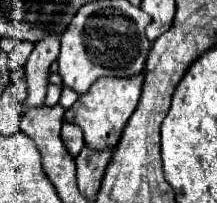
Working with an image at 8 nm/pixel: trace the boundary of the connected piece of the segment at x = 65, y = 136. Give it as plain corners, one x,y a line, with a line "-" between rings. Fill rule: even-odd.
72,123
62,125
62,141
64,141
64,145
66,145
66,149
70,151
72,157
76,157
80,153
80,149
84,147
82,131
80,131
78,125
72,125

